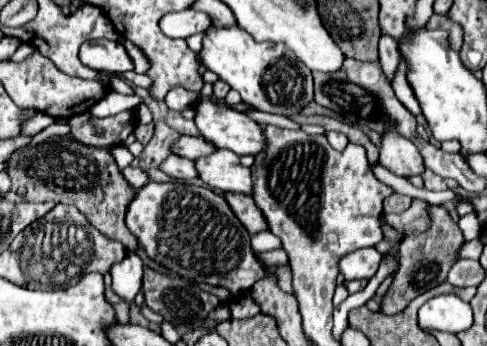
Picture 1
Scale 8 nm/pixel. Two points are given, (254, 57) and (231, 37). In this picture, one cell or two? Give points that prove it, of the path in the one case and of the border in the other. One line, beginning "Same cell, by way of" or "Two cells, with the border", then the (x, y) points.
Same cell, by way of (240, 54)

